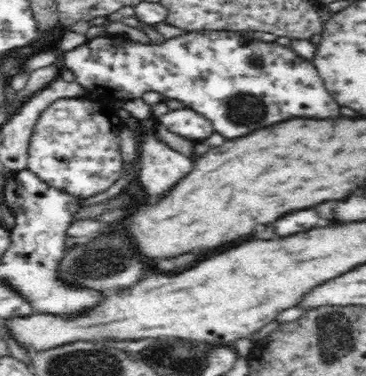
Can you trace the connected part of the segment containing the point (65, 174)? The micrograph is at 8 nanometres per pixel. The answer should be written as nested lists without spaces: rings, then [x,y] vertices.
[[[84,97],[58,99],[43,110],[38,117],[29,143],[27,170],[33,172],[46,184],[75,196],[75,198],[78,198],[80,194],[83,198],[102,194],[125,174],[123,167],[125,163],[121,156],[120,146],[120,142],[122,142],[120,132],[125,127],[122,118],[112,114],[112,110],[106,112],[106,106],[100,108],[100,104],[98,104],[98,108],[88,110],[88,100]]]

